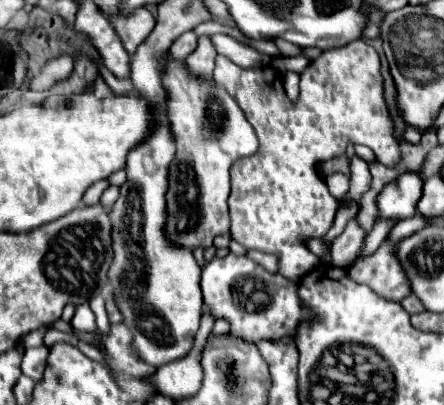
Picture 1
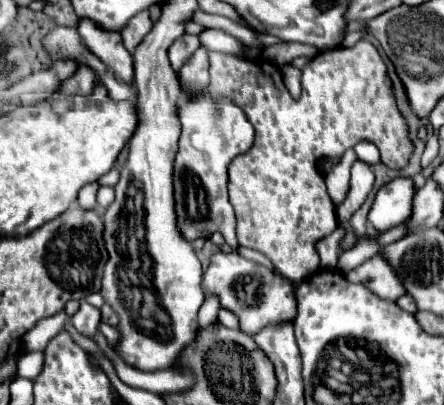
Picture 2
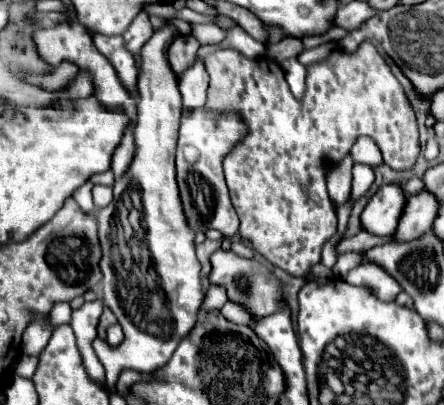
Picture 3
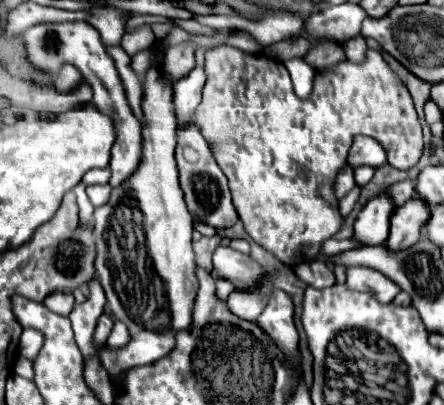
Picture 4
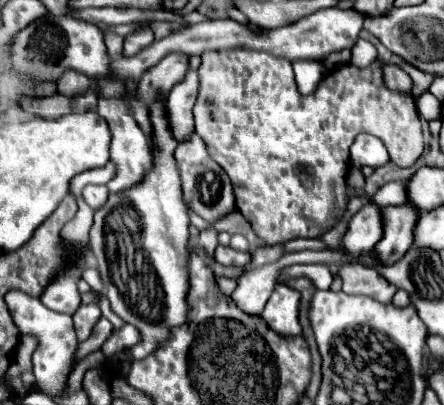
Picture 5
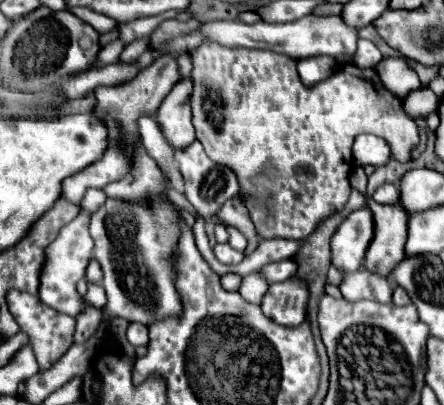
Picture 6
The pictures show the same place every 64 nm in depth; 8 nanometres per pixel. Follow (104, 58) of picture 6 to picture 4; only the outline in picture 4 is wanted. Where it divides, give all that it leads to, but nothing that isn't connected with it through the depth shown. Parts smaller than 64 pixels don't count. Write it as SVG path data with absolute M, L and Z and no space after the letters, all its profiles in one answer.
M94 8L90 24L100 32L102 42L106 46L120 46L120 40L124 36L124 20L122 10L118 8Z

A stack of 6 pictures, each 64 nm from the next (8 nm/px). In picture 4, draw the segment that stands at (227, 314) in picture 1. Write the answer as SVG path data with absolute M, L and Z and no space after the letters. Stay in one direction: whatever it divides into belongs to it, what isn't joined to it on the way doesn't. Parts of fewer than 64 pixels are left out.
M218 246L214 252L214 278L228 278L236 288L248 288L264 274L262 266L248 254L236 252L230 246Z

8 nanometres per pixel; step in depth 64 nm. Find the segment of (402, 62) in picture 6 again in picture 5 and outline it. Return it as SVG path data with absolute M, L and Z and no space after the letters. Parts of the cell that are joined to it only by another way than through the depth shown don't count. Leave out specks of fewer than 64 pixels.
M384 64L384 82L392 92L412 92L412 78L396 64Z

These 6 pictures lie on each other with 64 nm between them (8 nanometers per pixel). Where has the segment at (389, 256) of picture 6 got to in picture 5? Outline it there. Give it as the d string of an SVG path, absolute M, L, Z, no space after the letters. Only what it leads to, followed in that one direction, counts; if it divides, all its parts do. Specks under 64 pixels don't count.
M402 204L382 208L380 216L384 220L384 236L372 252L376 252L376 260L380 260L380 264L392 264L392 260L400 260L400 256L404 256L412 246L412 230L418 212L410 204Z

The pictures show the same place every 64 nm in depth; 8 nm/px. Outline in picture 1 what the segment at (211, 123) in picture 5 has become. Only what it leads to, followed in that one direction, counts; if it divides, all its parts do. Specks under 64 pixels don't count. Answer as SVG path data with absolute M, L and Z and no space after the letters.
M356 40L352 44L346 44L342 48L332 48L322 52L300 74L300 94L296 102L288 100L280 74L270 66L262 68L240 68L226 56L216 56L216 68L214 68L214 80L220 84L244 110L248 122L256 128L256 136L260 140L260 148L256 154L240 158L230 168L230 218L232 218L232 238L242 244L244 248L254 248L260 252L276 254L280 274L288 280L300 282L306 272L312 272L316 264L320 264L320 258L314 256L306 248L306 238L322 238L330 230L338 200L334 200L326 188L324 176L322 176L322 162L342 156L346 152L346 146L352 144L364 144L370 146L380 164L396 166L400 162L400 138L394 132L394 120L390 116L388 104L384 100L384 78L380 72L380 56L378 52L366 44L364 40Z

